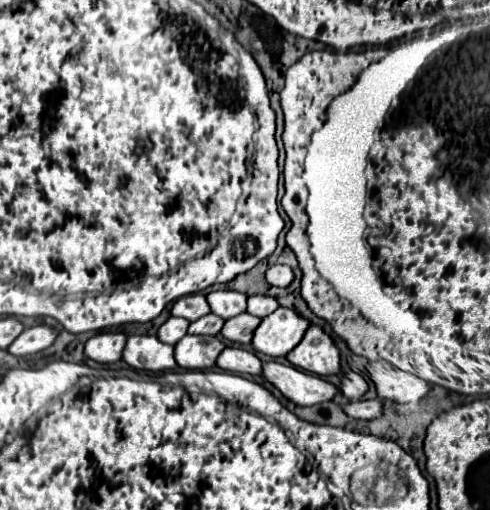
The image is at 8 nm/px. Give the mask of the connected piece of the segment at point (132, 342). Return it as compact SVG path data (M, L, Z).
M128 336L122 350L122 360L134 370L176 370L176 362L172 362L172 346L156 340L156 336Z

